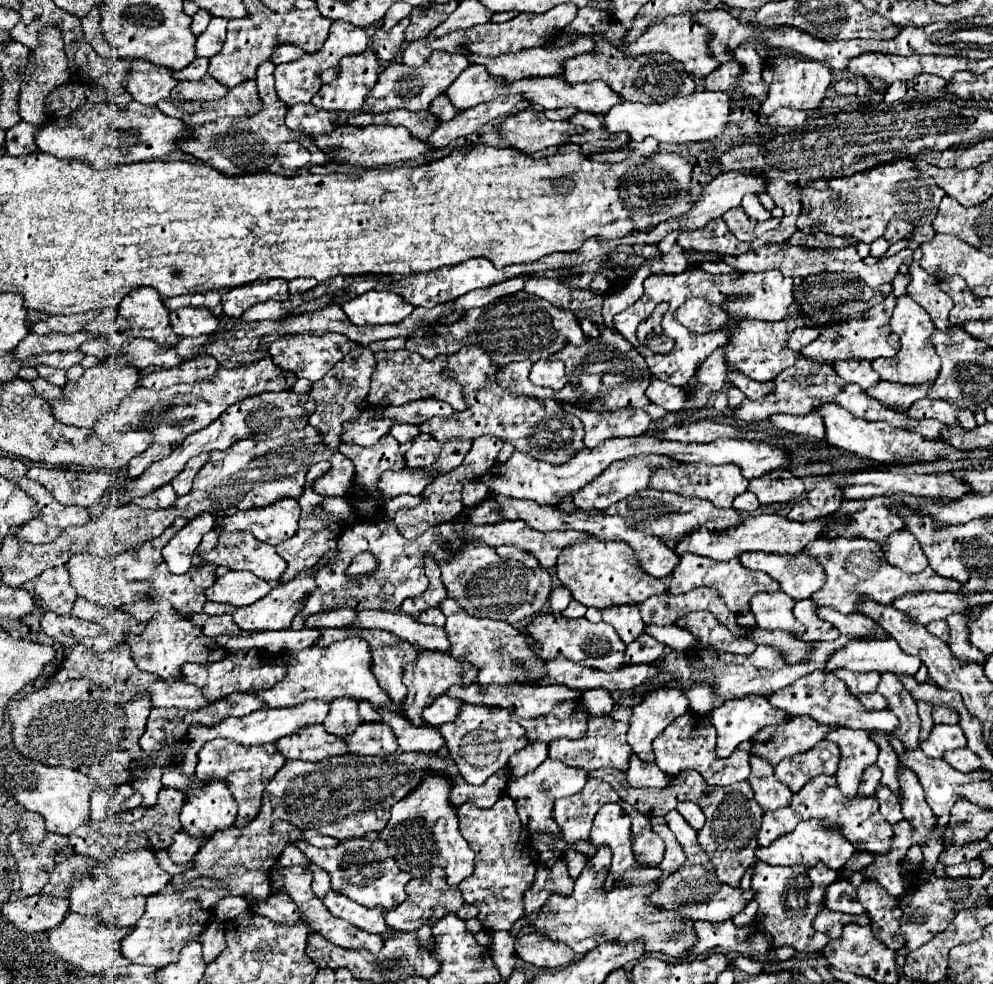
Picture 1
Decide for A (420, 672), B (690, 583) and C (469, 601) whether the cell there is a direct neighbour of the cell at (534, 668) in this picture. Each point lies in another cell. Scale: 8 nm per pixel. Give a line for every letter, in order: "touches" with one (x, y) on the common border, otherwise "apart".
A: touches (466, 661)
B: apart
C: touches (478, 617)

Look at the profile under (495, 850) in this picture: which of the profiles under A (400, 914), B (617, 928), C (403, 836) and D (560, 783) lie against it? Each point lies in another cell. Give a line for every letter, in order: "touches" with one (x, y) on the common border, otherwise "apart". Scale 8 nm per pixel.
A: touches (461, 893)
B: touches (515, 922)
C: touches (467, 845)
D: touches (517, 812)

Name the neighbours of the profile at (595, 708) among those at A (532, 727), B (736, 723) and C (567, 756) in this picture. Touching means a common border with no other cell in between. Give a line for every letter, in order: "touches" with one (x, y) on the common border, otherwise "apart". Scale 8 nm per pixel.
A: touches (584, 706)
B: apart
C: touches (599, 715)

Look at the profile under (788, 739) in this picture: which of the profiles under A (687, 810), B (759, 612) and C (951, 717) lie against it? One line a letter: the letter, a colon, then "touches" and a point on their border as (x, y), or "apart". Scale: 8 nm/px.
A: apart
B: apart
C: apart

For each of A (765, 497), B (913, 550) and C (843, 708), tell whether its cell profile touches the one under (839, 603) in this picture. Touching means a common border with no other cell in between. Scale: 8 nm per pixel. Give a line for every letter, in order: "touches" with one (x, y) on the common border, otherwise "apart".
A: apart
B: touches (896, 565)
C: apart

